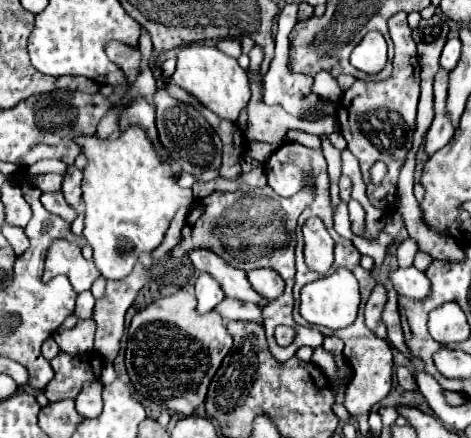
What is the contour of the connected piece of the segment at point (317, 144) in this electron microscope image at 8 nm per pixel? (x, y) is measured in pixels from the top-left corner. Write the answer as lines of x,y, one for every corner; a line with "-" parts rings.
302,130
288,131
285,139
288,142
296,142
314,149
318,149
321,147
321,139
319,136
306,133

